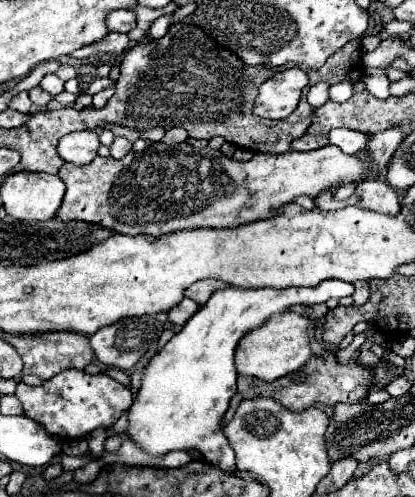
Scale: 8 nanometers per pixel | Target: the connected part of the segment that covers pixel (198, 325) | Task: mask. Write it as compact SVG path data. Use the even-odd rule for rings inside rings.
M326 280L314 288L284 288L284 290L274 290L274 288L260 288L260 290L238 290L232 286L226 286L222 290L212 292L210 300L198 308L198 312L186 322L186 326L172 336L172 340L162 348L160 354L156 354L148 366L146 374L142 376L142 386L140 392L130 406L130 426L128 426L128 436L148 454L162 456L170 450L190 450L196 448L204 454L204 458L218 468L224 468L224 472L234 472L236 462L234 462L234 452L224 440L224 434L220 430L220 420L224 412L230 406L230 398L236 394L236 370L234 370L234 348L238 342L250 332L260 328L270 316L280 314L290 310L296 304L320 304L328 302L330 298L344 298L354 292L354 286L342 280Z

